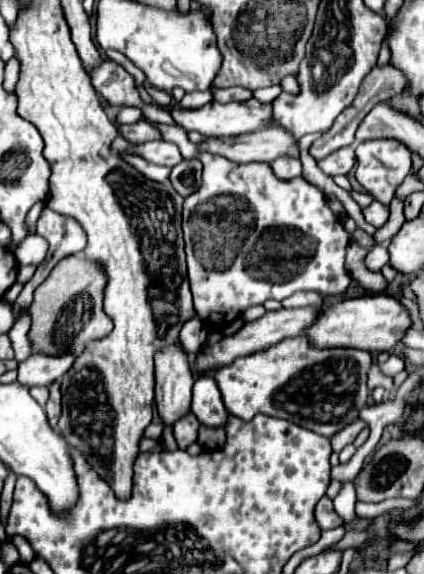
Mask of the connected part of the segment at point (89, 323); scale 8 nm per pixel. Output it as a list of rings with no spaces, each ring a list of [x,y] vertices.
[[[66,257],[60,261],[48,279],[36,287],[34,301],[28,309],[32,317],[32,327],[28,339],[44,355],[64,355],[80,353],[90,341],[106,337],[112,329],[112,319],[102,309],[106,275],[100,265],[94,265],[82,257]]]

